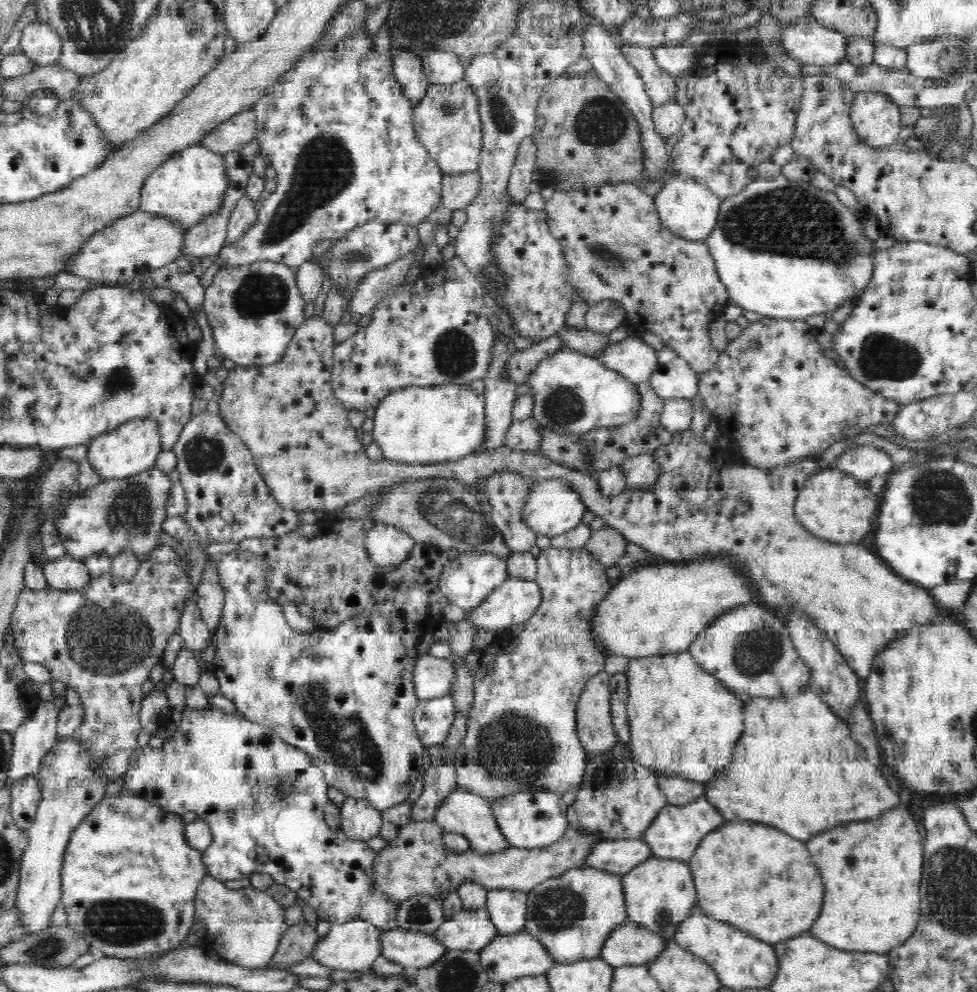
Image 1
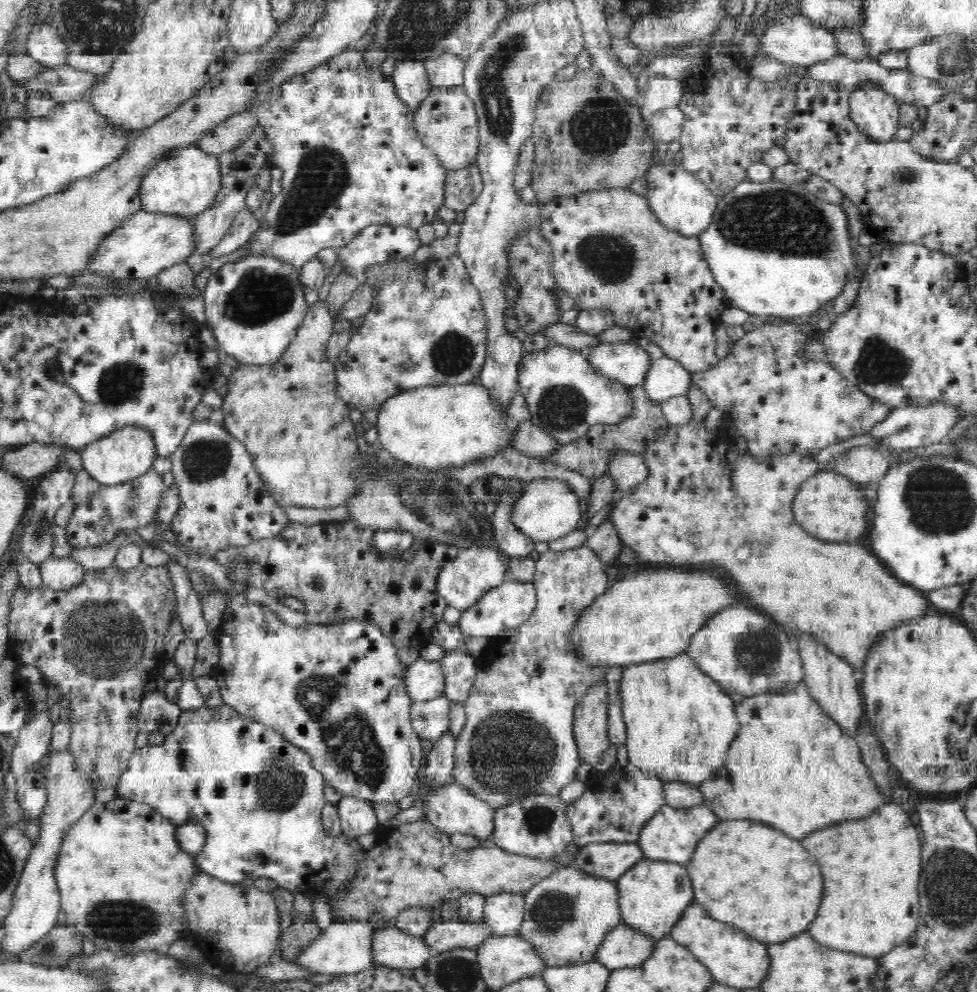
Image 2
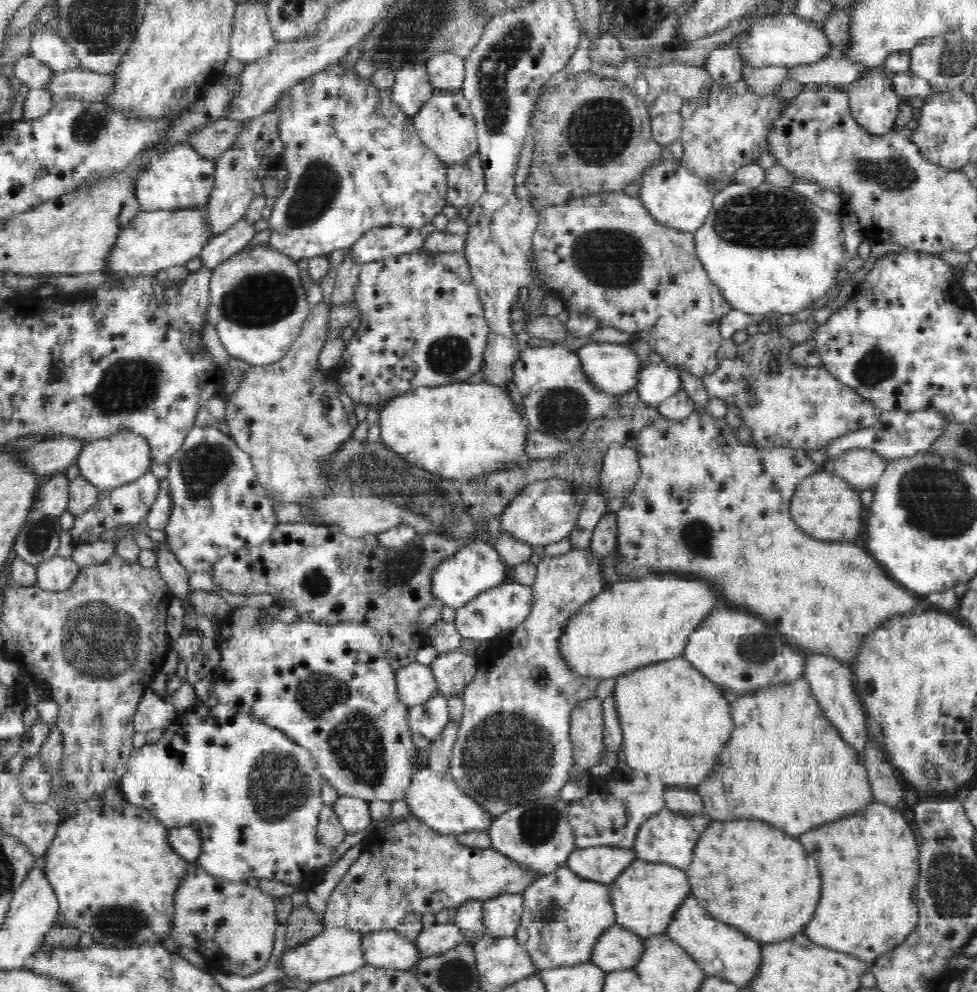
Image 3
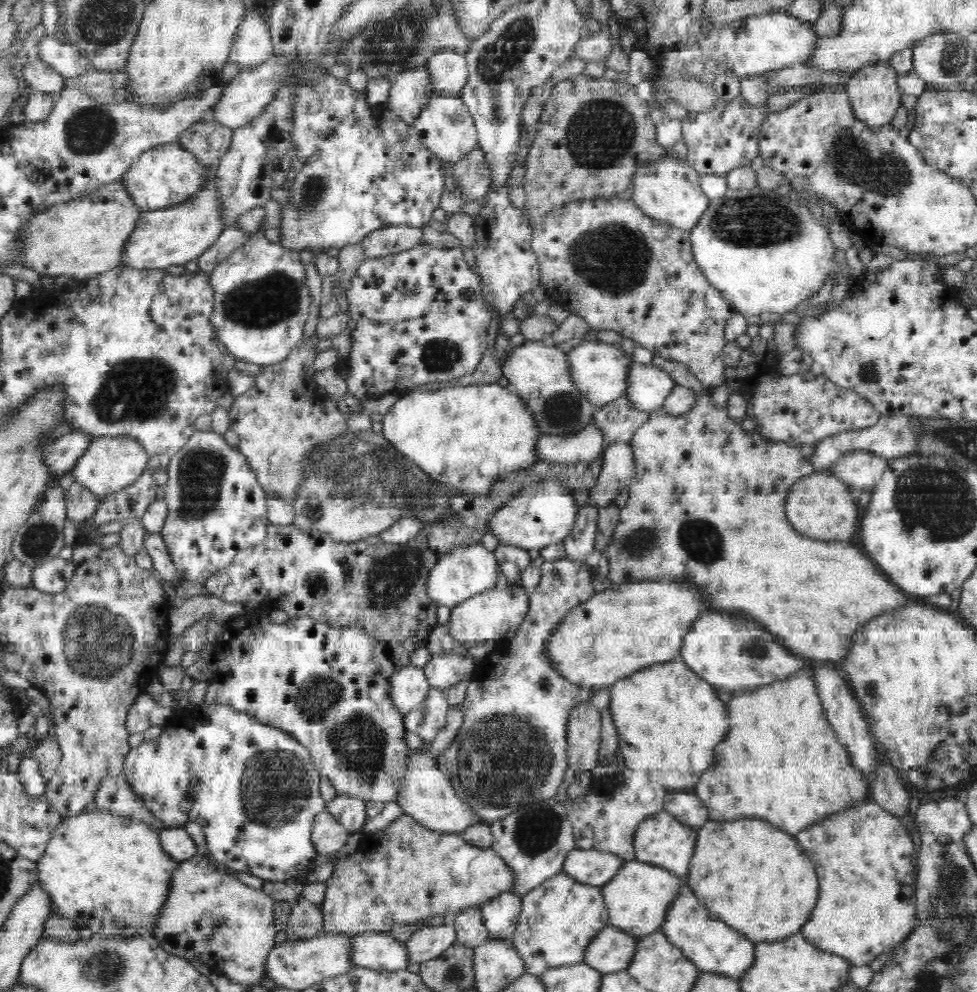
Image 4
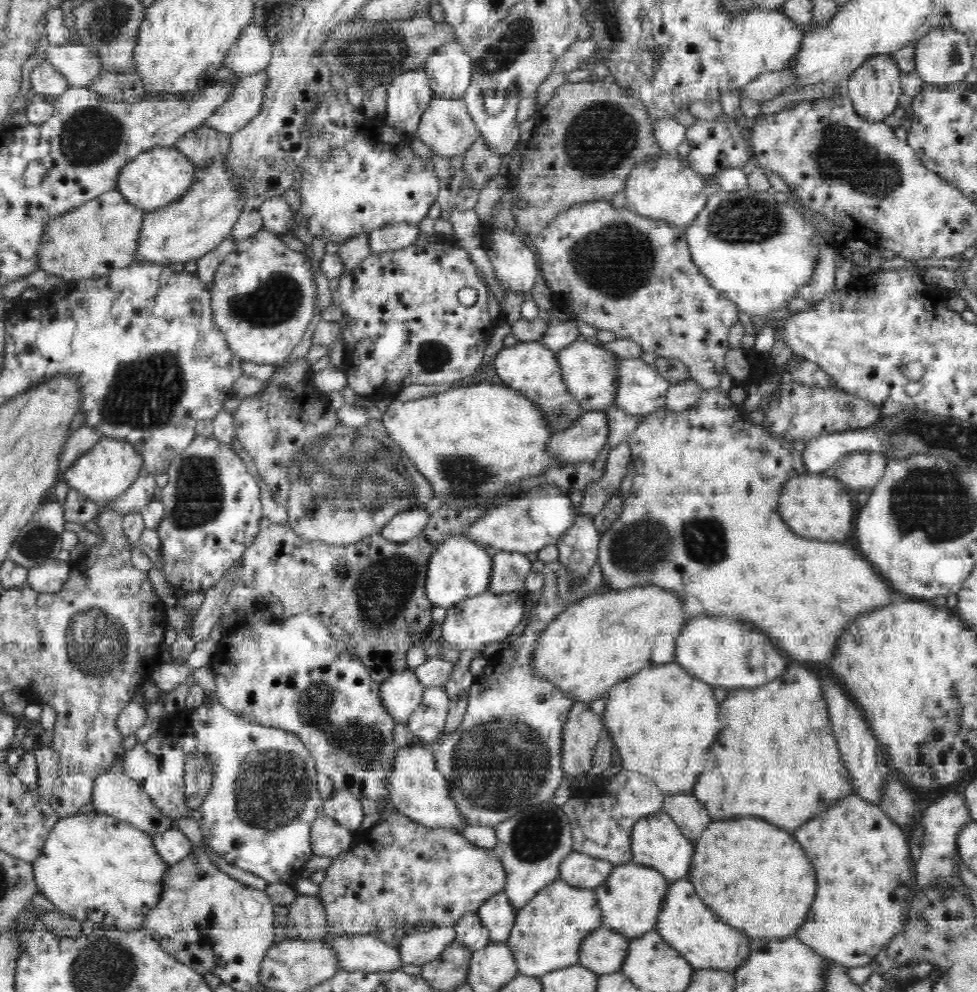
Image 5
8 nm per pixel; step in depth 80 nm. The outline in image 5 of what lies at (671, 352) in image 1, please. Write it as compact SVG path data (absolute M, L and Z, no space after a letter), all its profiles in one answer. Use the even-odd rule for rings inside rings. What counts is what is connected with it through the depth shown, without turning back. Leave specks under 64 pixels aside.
M641 358L620 360L618 394L612 404L632 416L647 415L666 406L667 392L670 388L671 382L659 373L654 364L650 365Z

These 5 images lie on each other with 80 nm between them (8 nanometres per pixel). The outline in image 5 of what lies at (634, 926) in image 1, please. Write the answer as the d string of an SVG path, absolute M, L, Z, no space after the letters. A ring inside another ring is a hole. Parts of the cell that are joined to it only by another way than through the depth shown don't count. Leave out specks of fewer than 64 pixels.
M604 926L594 930L579 948L579 964L598 975L619 971L630 950L631 939Z

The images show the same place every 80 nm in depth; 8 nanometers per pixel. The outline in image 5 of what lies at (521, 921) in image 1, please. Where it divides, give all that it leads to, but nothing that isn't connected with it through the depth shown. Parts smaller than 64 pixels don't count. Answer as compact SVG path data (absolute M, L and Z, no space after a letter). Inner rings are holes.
M503 890L484 901L477 913L489 930L491 941L504 942L509 939L518 911Z

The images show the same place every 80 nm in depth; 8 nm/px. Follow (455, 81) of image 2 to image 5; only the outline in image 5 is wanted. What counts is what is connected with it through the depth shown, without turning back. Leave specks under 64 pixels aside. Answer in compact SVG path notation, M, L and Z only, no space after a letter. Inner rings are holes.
M460 44L442 45L422 67L436 96L462 99L472 78L472 61Z

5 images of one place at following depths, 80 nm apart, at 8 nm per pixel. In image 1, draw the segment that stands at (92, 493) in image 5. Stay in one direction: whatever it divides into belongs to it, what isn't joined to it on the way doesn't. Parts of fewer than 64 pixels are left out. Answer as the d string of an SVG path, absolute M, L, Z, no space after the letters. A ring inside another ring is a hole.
M152 417L132 418L110 431L102 432L88 443L87 459L102 479L129 478L152 466L161 451L162 433Z

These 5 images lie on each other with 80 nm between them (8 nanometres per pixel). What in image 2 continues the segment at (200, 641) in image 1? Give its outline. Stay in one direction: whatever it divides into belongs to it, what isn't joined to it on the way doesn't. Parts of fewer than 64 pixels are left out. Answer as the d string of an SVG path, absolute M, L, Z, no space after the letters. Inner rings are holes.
M172 558L165 565L167 570L171 571L171 579L175 583L176 601L178 601L176 611L186 638L192 638L198 642L211 632L204 619L202 602L192 589L190 572Z

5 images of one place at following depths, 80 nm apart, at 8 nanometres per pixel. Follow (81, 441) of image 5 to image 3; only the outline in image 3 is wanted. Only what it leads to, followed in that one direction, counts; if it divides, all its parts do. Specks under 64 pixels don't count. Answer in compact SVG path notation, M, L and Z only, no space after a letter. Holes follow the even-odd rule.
M72 437L48 438L21 453L20 461L24 461L38 476L65 472L77 462L84 444Z

